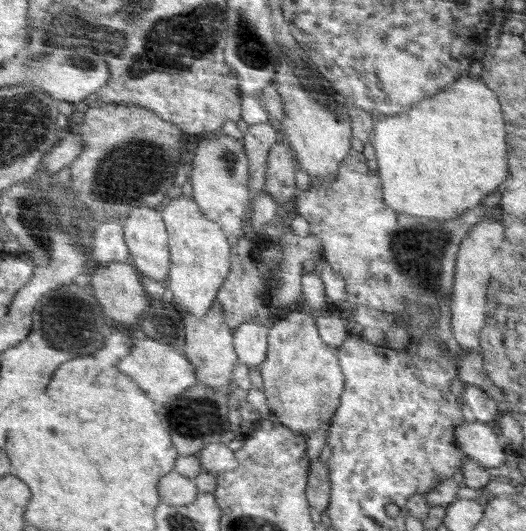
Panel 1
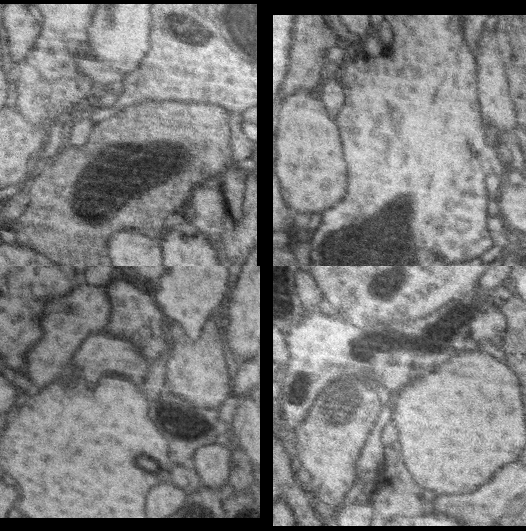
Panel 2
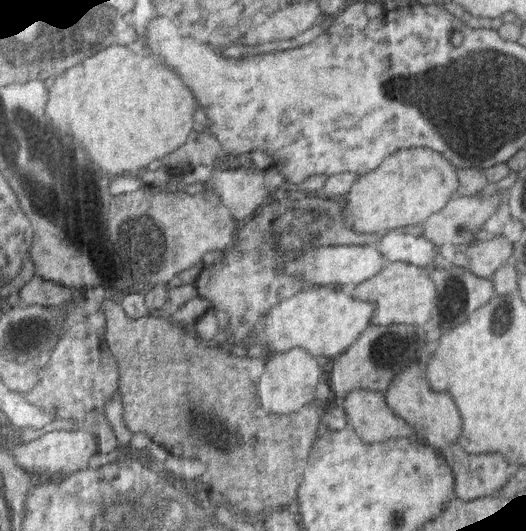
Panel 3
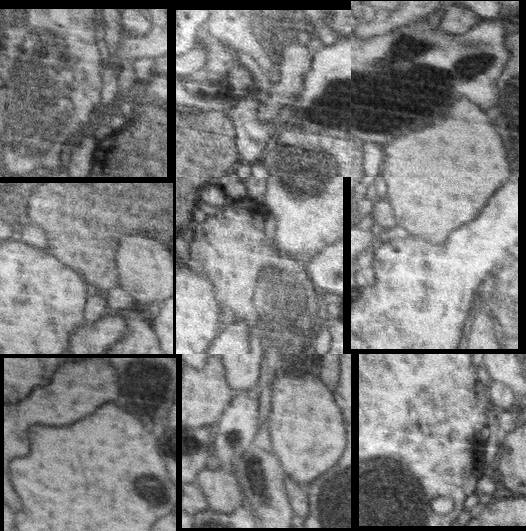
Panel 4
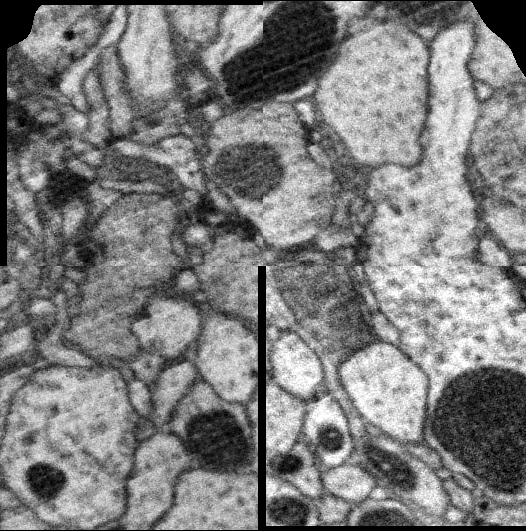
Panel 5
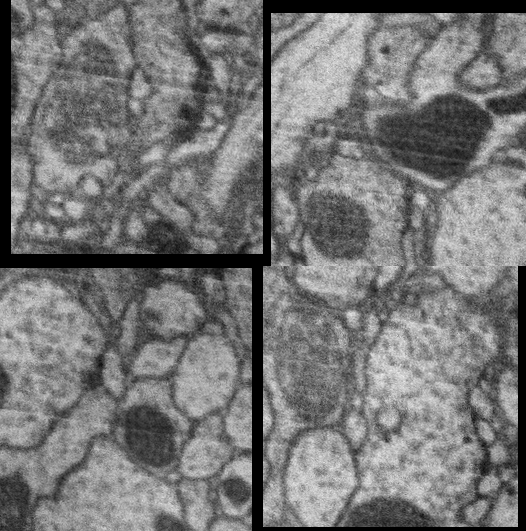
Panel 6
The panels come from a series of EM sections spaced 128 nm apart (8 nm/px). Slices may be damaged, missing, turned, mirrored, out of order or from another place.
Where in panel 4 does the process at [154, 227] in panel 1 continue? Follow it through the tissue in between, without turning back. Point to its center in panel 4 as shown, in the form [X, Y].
[146, 270]

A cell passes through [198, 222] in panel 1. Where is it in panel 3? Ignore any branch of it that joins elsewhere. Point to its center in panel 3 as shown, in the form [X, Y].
[323, 321]

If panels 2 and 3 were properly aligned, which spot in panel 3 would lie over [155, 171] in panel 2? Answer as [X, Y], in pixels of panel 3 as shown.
[194, 389]

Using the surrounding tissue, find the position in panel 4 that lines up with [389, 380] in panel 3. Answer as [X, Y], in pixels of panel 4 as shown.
[124, 362]

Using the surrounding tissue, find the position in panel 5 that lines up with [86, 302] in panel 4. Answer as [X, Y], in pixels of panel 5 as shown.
[127, 384]

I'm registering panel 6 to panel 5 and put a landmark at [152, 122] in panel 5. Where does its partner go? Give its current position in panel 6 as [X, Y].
[279, 124]

